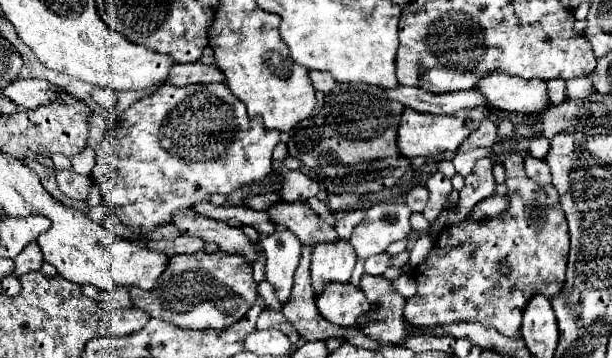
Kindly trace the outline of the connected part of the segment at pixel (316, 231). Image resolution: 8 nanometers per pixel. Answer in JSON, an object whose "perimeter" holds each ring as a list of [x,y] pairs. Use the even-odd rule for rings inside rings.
{"perimeter":[[[279,200],[271,204],[265,212],[273,224],[281,224],[291,230],[303,244],[313,246],[317,242],[337,240],[335,228],[329,226],[319,214],[315,214],[305,200]]]}

